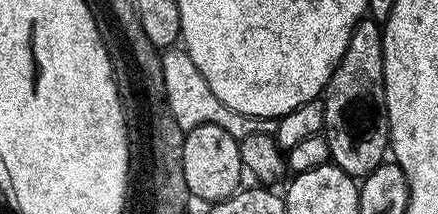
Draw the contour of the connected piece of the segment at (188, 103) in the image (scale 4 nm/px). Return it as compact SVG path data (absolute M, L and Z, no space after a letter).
M167 48L161 54L161 69L168 112L175 119L180 131L190 131L200 124L216 124L233 139L239 141L252 135L275 134L277 132L278 120L276 119L252 118L250 115L236 113L235 110L228 109L209 89L203 74L197 69L196 63L192 61L191 55L185 51L185 48Z

